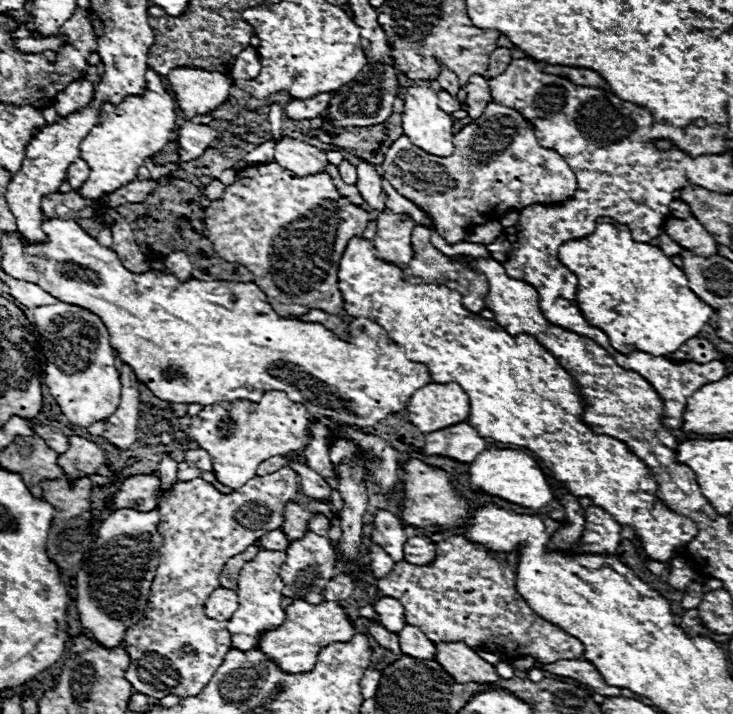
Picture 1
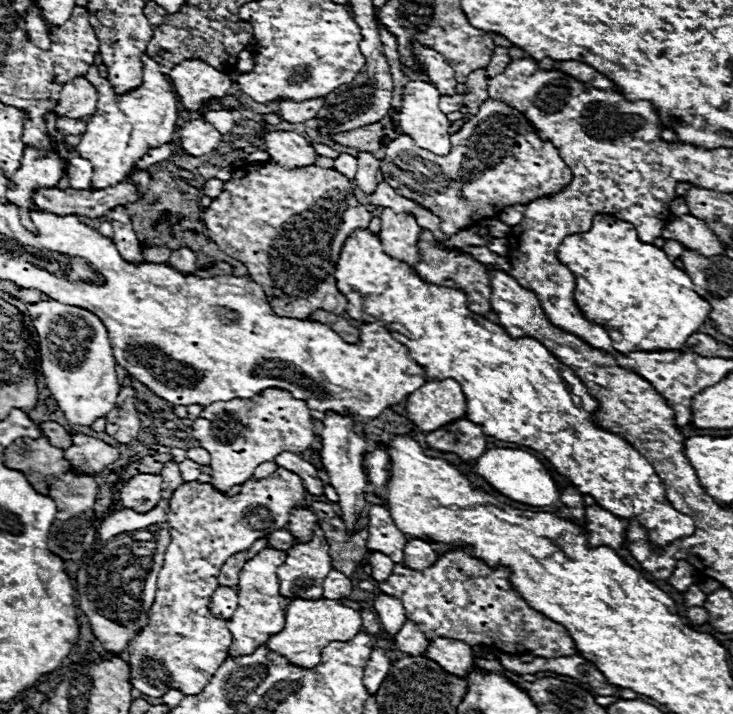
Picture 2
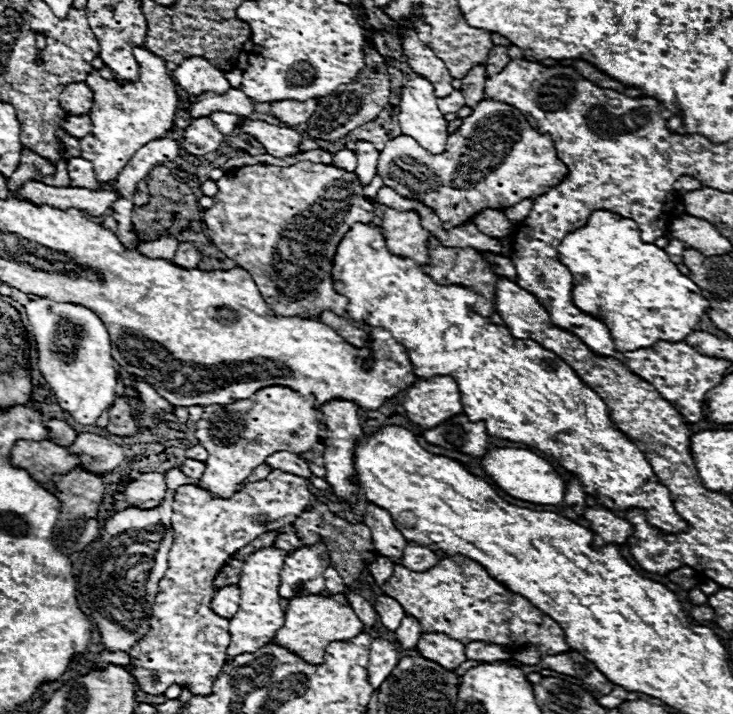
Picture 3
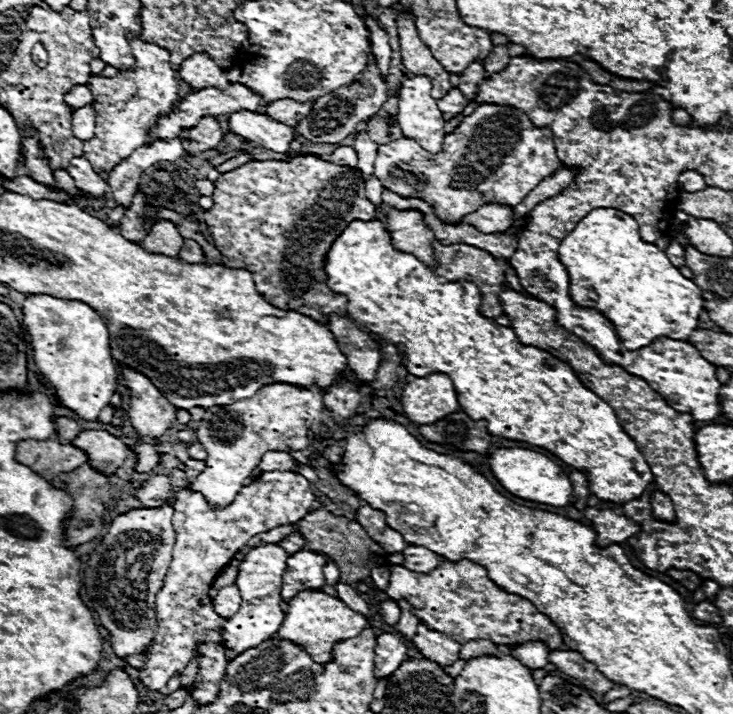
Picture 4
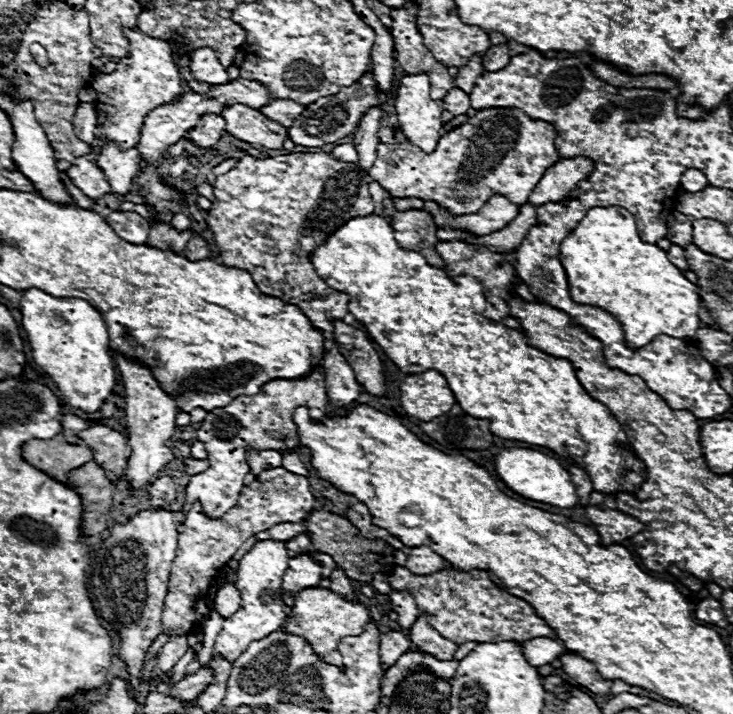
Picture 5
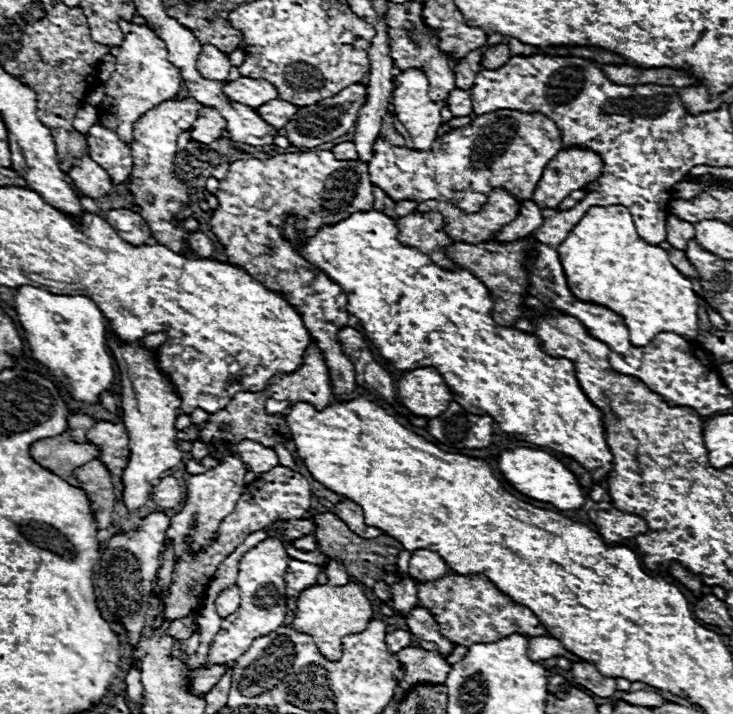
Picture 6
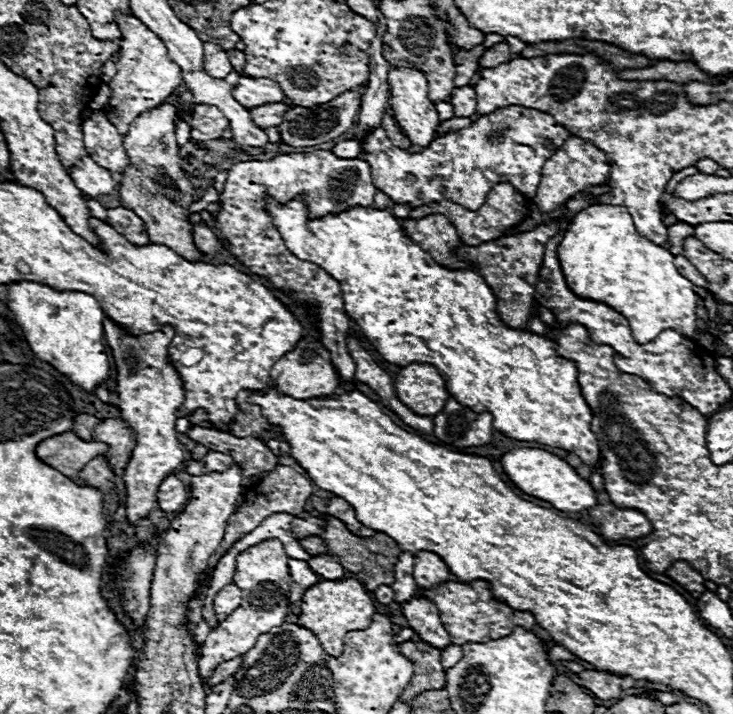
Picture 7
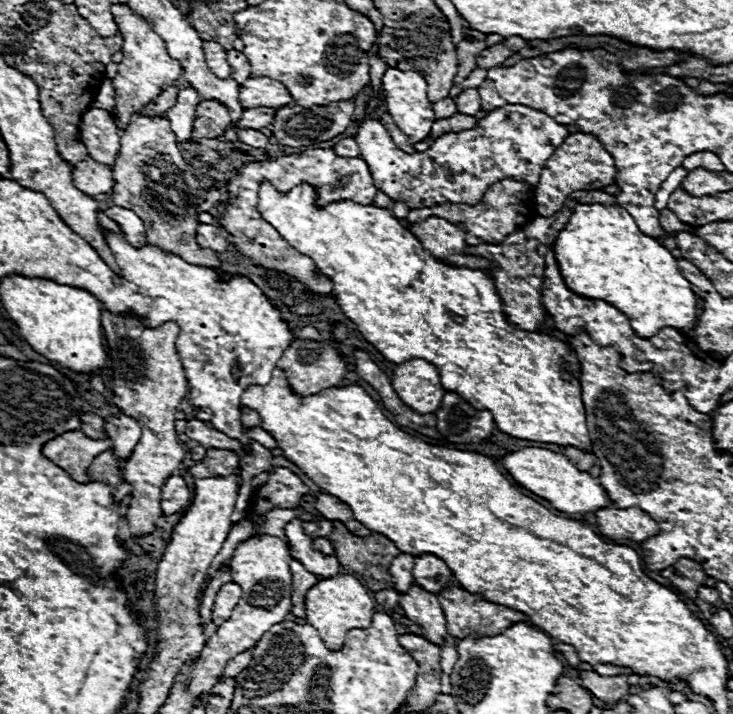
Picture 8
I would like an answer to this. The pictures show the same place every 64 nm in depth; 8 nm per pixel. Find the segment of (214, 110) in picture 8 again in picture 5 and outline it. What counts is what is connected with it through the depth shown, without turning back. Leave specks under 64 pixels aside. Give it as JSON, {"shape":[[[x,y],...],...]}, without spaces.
{"shape":[[[204,114],[198,124],[188,132],[188,138],[204,148],[214,146],[222,136],[224,136],[224,126],[226,120],[218,114]]]}

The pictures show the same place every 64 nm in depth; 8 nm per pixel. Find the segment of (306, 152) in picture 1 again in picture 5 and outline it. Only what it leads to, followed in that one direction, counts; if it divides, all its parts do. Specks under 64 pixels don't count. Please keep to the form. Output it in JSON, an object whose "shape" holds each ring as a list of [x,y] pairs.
{"shape":[[[234,104],[234,106],[226,106],[222,110],[222,116],[226,118],[226,124],[228,124],[226,132],[242,142],[260,144],[260,146],[278,150],[282,148],[282,142],[288,138],[286,128],[262,116],[260,110]]]}

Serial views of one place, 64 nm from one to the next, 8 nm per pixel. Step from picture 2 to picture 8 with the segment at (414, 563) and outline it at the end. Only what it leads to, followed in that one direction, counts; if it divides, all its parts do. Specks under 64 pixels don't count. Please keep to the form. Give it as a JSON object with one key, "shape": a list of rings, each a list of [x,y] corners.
{"shape":[[[424,554],[420,558],[416,558],[416,564],[414,564],[414,582],[418,586],[422,586],[424,590],[428,592],[442,592],[442,588],[448,586],[450,578],[452,578],[452,572],[450,568],[438,560],[436,556],[430,556],[430,554]]]}

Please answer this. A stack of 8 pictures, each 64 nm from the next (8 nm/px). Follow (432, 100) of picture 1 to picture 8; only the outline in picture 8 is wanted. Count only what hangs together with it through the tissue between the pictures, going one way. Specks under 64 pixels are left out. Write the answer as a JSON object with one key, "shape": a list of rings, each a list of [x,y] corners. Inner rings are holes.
{"shape":[[[388,68],[382,76],[382,90],[384,90],[384,102],[388,108],[388,114],[394,118],[394,124],[408,134],[414,142],[420,142],[428,136],[432,124],[434,124],[434,112],[432,112],[432,102],[428,98],[424,98],[426,94],[426,80],[422,74],[418,72],[402,72],[398,68]],[[424,100],[426,100],[426,112],[430,112],[430,116],[424,116]]]}

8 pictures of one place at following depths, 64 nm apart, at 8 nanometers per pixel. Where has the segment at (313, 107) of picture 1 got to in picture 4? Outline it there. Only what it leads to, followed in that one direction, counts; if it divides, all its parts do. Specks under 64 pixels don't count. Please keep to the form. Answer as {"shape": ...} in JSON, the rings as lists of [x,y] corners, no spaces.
{"shape":[[[274,100],[266,106],[266,116],[286,126],[294,126],[298,120],[302,120],[310,112],[310,108],[312,108],[312,102],[298,104],[296,100]]]}

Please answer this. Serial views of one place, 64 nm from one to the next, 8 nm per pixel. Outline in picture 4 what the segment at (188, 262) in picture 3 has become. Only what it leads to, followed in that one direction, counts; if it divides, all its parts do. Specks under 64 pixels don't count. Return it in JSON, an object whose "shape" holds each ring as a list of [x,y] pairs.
{"shape":[[[184,240],[184,246],[182,246],[178,258],[184,260],[184,262],[188,262],[188,264],[198,264],[198,262],[204,260],[204,250],[200,248],[198,242],[194,242],[194,240]]]}

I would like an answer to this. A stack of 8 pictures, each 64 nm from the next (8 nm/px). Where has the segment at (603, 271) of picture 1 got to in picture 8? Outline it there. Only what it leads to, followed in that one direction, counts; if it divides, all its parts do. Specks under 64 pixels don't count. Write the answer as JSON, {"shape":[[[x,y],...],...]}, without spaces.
{"shape":[[[576,204],[568,224],[554,240],[554,258],[558,260],[562,278],[572,292],[614,304],[614,308],[630,318],[632,330],[642,338],[654,336],[664,326],[690,332],[696,324],[696,294],[690,288],[692,284],[678,270],[676,258],[658,240],[642,234],[634,218],[620,206]]]}

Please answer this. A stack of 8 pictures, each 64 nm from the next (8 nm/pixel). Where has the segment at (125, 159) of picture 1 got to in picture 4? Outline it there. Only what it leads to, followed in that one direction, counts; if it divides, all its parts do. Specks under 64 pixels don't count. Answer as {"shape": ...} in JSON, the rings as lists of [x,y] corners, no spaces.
{"shape":[[[130,36],[130,44],[134,52],[132,70],[120,70],[118,76],[112,78],[92,76],[88,80],[88,88],[94,94],[96,134],[92,140],[84,142],[84,156],[100,174],[108,174],[116,162],[128,158],[138,146],[144,146],[148,130],[156,124],[156,116],[170,112],[178,100],[180,84],[178,72],[170,64],[170,52],[140,36]]]}

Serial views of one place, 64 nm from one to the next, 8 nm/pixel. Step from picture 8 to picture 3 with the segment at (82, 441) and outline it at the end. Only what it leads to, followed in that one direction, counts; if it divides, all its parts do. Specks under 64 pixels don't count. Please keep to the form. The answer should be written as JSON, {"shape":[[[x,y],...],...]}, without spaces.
{"shape":[[[50,438],[42,442],[18,440],[12,448],[12,464],[28,472],[50,474],[68,474],[78,466],[80,458],[70,454],[66,446],[54,444]]]}

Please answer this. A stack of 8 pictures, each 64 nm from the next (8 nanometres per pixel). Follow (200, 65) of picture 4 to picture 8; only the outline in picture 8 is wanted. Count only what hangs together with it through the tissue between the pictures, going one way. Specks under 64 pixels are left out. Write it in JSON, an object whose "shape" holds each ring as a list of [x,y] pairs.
{"shape":[[[204,42],[204,54],[206,54],[208,68],[218,78],[228,78],[230,76],[230,66],[226,62],[226,50],[218,42]]]}

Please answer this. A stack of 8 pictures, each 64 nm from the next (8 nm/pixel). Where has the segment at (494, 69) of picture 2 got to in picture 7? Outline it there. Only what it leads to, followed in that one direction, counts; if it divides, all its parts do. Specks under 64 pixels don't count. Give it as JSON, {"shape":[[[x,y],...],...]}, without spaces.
{"shape":[[[500,42],[500,44],[488,48],[482,54],[480,60],[478,60],[478,64],[480,64],[480,68],[494,68],[494,66],[498,66],[502,62],[508,62],[510,58],[512,58],[512,54],[508,50],[508,44],[506,42]]]}

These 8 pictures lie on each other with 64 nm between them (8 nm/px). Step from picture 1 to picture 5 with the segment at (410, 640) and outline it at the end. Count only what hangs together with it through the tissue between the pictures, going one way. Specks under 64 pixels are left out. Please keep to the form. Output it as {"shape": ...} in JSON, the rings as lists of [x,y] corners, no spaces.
{"shape":[[[394,590],[390,594],[390,600],[392,600],[392,610],[396,610],[396,614],[400,616],[398,624],[402,628],[410,630],[410,626],[416,620],[416,614],[418,614],[418,608],[414,604],[414,596],[408,590]]]}

